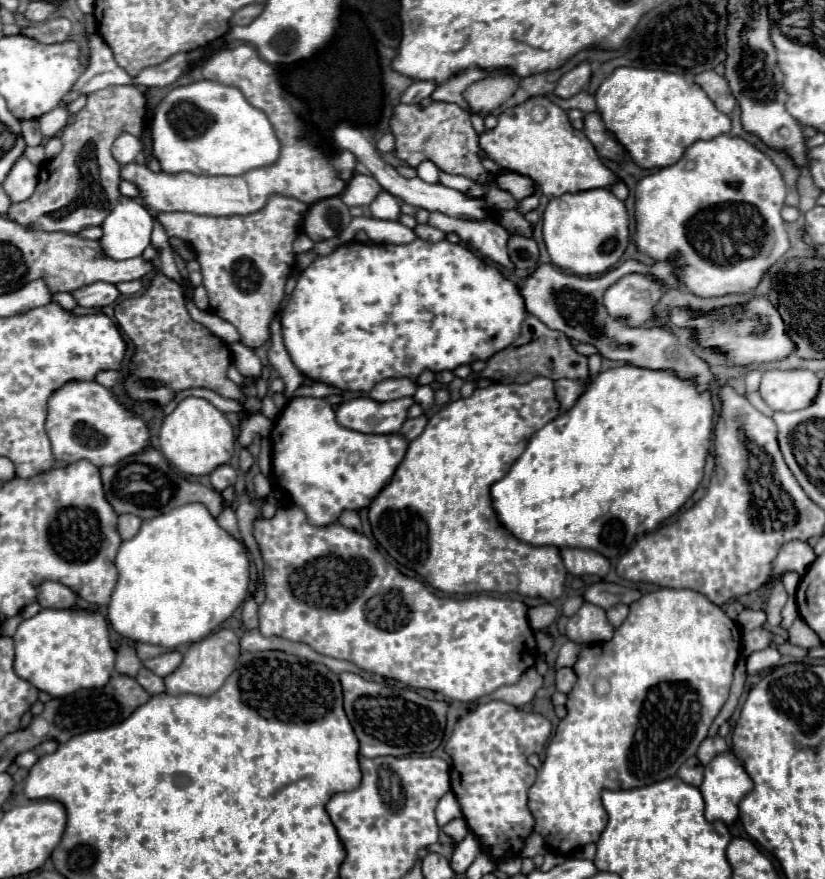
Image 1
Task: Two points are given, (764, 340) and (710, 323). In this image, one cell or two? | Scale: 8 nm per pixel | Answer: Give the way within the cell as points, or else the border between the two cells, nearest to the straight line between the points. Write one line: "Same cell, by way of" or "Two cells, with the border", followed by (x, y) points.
Same cell, by way of (751, 341)

